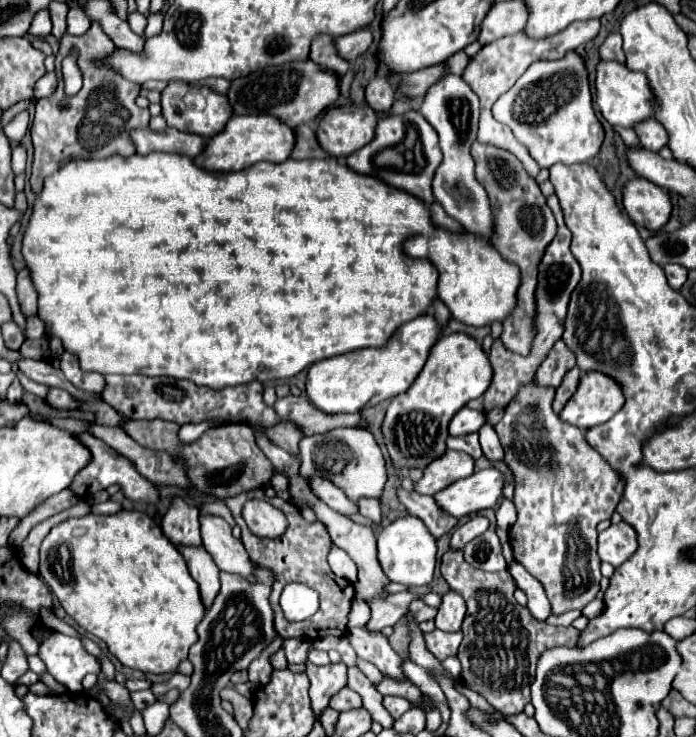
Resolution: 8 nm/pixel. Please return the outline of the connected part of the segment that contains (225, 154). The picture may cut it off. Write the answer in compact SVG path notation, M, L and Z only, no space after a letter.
M270 114L260 116L234 116L226 130L206 142L204 152L194 160L198 166L212 172L236 172L256 162L284 162L294 148L294 130Z

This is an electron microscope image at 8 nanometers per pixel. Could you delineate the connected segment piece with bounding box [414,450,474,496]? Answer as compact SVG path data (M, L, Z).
M446 450L438 460L432 460L422 478L414 484L418 494L436 494L456 480L462 480L474 472L474 460L466 452Z

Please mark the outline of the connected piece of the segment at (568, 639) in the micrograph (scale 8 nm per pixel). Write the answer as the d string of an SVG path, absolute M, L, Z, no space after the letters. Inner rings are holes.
M448 548L440 562L442 578L448 582L450 590L462 594L468 612L462 624L464 640L458 650L462 662L462 680L468 688L482 694L492 708L504 716L520 714L530 702L530 684L534 682L536 662L540 654L554 646L576 646L580 630L574 626L548 626L532 618L528 608L514 600L514 578L502 570L496 574L482 572L466 564L460 550Z

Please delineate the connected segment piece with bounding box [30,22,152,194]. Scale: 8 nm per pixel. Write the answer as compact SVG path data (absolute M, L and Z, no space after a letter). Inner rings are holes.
M94 24L82 36L66 34L60 40L60 50L56 54L56 74L58 88L52 96L36 100L36 116L32 122L32 142L34 142L34 164L30 184L38 194L46 176L56 172L64 162L74 158L108 158L112 154L130 156L136 152L134 142L130 140L130 132L138 128L148 128L150 112L148 108L138 108L136 98L140 94L140 86L136 82L128 82L118 72L110 72L110 68L102 68L102 64L94 64L94 60L104 60L114 52L116 44L104 34L100 24ZM76 46L80 52L78 66L84 74L84 86L76 96L64 94L62 84L62 60L70 54L70 48Z

